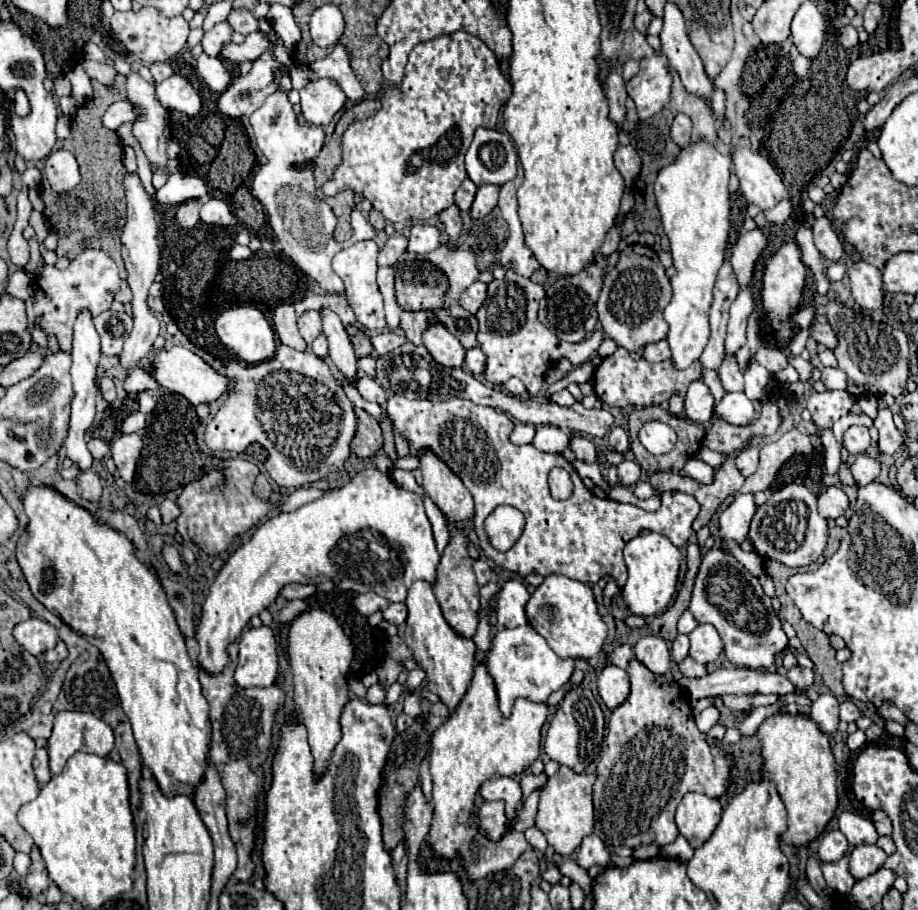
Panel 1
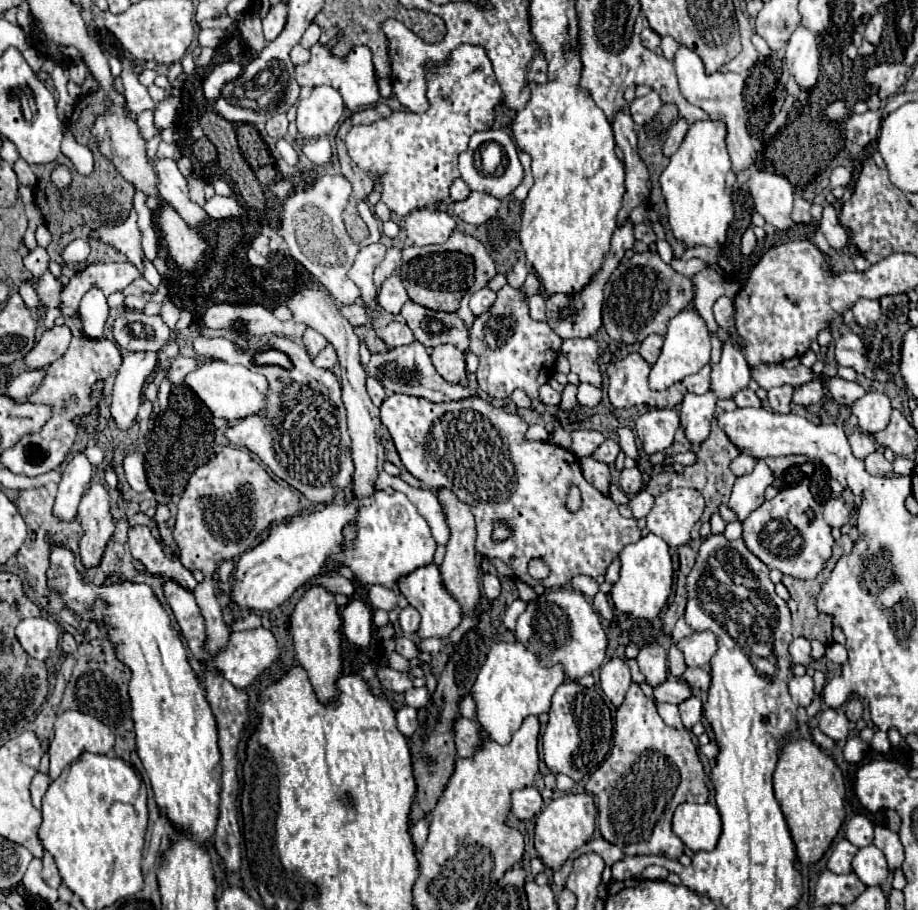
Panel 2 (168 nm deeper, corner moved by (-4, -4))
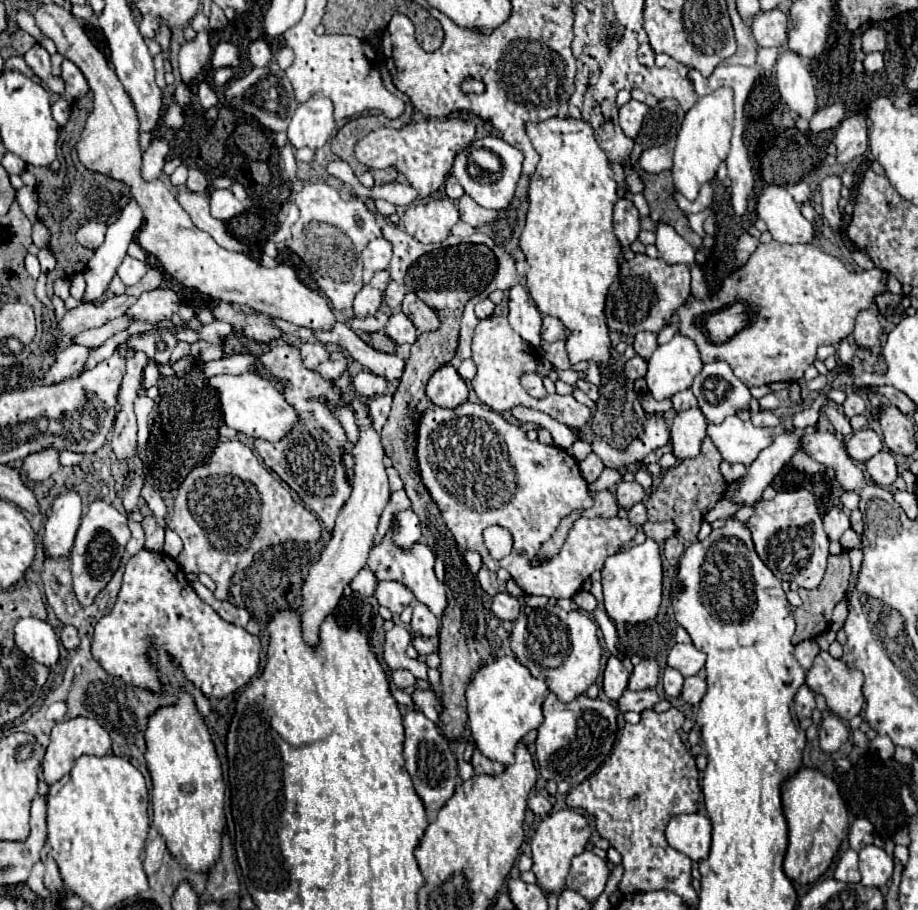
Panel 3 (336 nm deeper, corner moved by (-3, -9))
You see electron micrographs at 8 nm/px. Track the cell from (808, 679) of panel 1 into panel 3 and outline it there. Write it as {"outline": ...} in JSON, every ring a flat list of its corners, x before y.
{"outline":[[801,686,795,696,795,714,799,720,803,720,811,718,813,710,815,710,815,694,807,686]]}

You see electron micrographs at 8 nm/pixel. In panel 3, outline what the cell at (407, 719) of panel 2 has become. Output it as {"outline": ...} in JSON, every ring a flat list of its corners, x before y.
{"outline":[[409,710,403,716,403,726,405,726,405,740,403,740,405,768,411,776,415,792,425,804,425,810,435,814,455,794,455,788,459,784,457,758,453,754,451,742,441,734,441,730,429,718,425,718,421,710]]}

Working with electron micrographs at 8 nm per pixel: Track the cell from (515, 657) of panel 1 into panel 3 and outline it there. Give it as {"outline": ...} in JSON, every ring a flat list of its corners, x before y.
{"outline":[[503,656,491,664,485,664,475,674,467,690,467,726,477,750,489,760,505,766,513,764,515,746,529,730,537,730,541,726,541,702,547,692,545,680,533,678,529,670,513,656]]}

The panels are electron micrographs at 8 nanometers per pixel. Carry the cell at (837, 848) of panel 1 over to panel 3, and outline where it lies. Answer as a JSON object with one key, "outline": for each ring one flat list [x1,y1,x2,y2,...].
{"outline":[[845,850,839,856,837,868,835,868,835,880,839,882,861,882,861,874,857,868,857,852,855,850]]}

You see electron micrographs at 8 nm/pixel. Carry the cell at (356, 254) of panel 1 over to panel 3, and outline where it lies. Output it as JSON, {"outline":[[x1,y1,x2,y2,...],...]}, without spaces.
{"outline":[[375,238,367,244,363,252,363,282,369,282,375,272,387,270,391,262,391,242,385,238]]}

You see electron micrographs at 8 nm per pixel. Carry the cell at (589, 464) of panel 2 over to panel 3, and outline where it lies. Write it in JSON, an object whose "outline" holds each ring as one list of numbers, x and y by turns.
{"outline":[[603,490,595,496,593,508,589,508,585,512,585,516,587,518,599,518,599,516,601,518,613,518,613,516,617,516,617,510,619,510,619,506,617,506,613,494,609,490]]}

